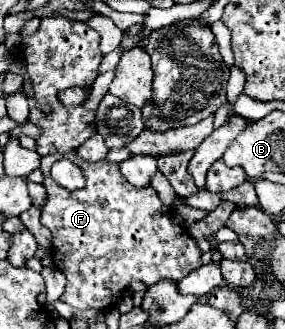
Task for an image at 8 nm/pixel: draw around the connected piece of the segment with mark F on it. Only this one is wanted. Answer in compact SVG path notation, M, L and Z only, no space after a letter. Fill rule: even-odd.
M70 151L70 153L54 153L48 157L42 157L40 169L44 173L44 187L48 191L48 201L42 207L40 223L48 227L52 233L54 267L66 275L66 287L60 301L72 305L74 309L90 309L90 307L108 309L112 307L112 303L120 299L120 295L126 291L126 287L132 281L142 281L146 287L152 287L154 283L160 283L164 279L178 281L202 265L202 259L200 259L202 251L196 247L194 239L188 235L186 229L172 223L170 219L172 211L170 207L162 205L154 187L140 189L130 185L120 173L118 163L108 163L108 161L90 163L80 159L74 151ZM58 159L70 159L82 169L86 179L84 189L76 193L60 191L60 185L56 185L56 181L50 177L50 167Z

